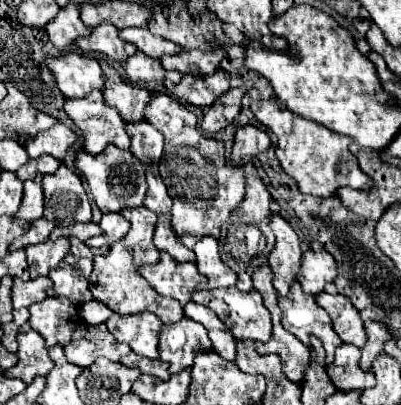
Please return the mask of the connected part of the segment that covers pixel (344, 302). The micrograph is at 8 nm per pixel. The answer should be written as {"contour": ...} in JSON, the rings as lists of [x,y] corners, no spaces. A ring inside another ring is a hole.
{"contour":[[[319,293],[315,297],[315,301],[329,313],[329,317],[333,321],[333,329],[341,337],[343,343],[351,343],[359,349],[367,343],[367,333],[365,333],[361,317],[359,317],[359,311],[353,307],[353,303],[347,297],[339,295],[339,293],[335,293],[335,295]]]}

